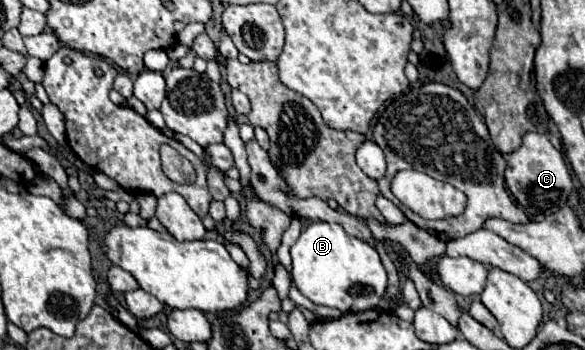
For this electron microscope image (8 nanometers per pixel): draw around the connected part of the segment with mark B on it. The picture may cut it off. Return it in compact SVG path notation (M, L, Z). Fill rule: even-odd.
M311 223L291 247L293 281L297 289L317 305L337 307L341 313L377 309L387 289L387 271L379 253L363 239L345 233L337 223Z

